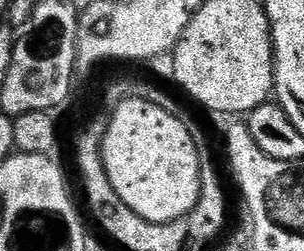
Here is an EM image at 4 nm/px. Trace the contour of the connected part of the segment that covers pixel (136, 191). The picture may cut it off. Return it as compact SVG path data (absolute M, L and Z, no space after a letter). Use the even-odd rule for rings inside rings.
M126 100L109 112L109 118L102 159L120 201L153 223L178 223L189 211L191 214L202 194L200 148L194 144L194 131L186 128L178 115L146 100Z

